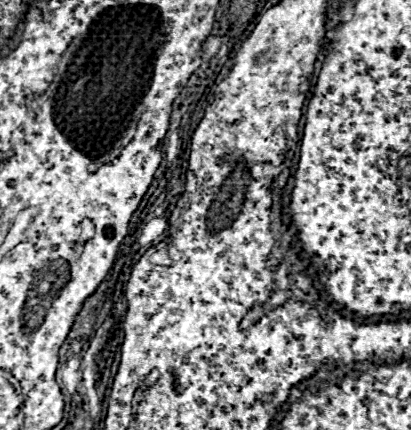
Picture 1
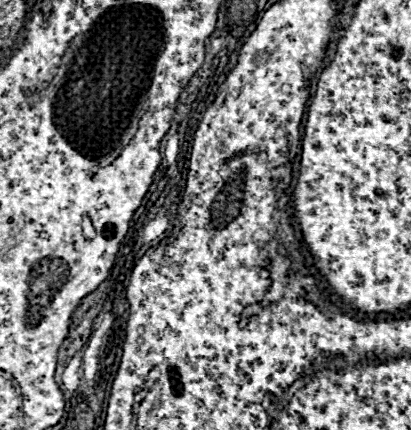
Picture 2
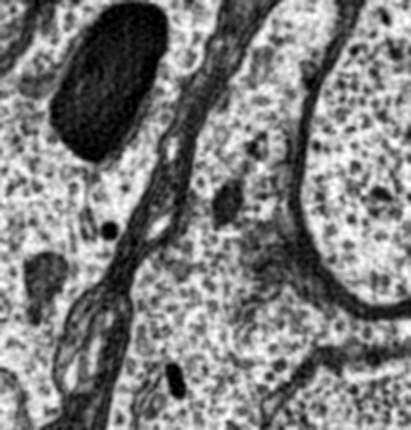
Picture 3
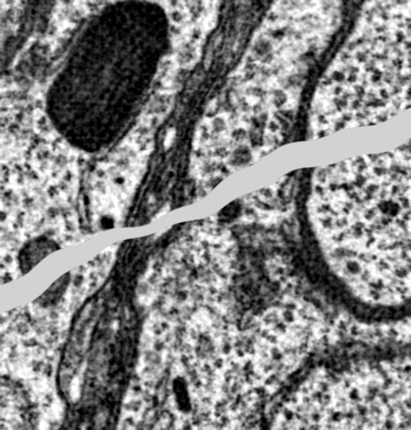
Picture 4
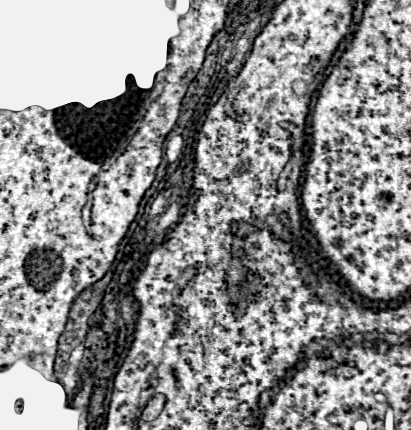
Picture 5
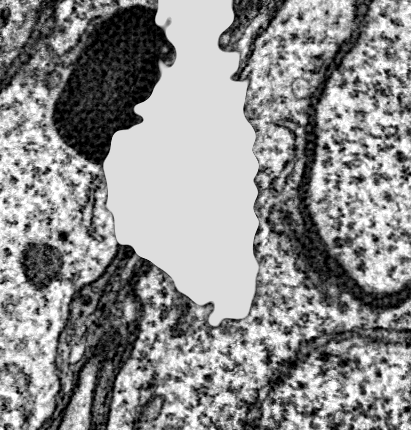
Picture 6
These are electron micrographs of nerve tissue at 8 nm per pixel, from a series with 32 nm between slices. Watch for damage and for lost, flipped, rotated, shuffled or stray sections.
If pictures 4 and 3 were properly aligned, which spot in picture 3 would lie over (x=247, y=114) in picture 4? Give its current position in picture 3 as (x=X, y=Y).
(x=251, y=123)

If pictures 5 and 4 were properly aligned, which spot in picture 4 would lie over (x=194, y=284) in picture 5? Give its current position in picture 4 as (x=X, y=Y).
(x=196, y=288)

